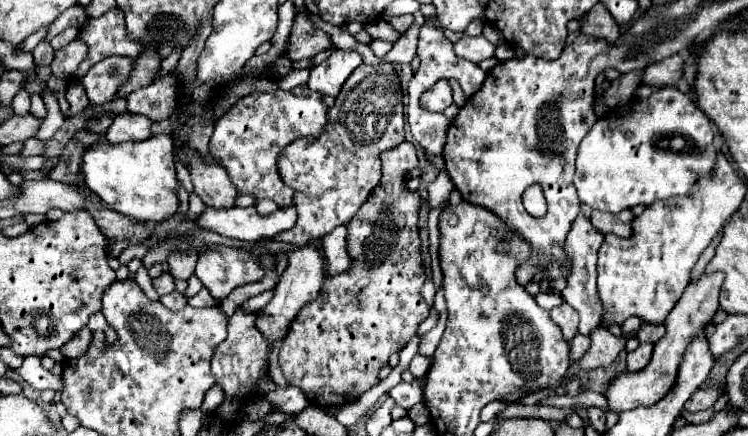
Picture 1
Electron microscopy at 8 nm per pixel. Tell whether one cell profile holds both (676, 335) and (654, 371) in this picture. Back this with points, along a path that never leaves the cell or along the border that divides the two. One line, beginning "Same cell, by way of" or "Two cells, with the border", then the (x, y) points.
Same cell, by way of (670, 356)

